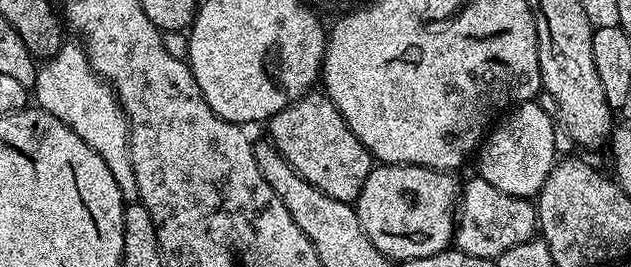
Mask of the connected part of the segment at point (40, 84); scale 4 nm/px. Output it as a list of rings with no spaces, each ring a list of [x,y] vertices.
[[[65,41],[59,46],[58,53],[46,60],[35,72],[33,99],[57,121],[69,125],[105,165],[109,165],[109,173],[113,173],[113,181],[117,181],[117,189],[121,189],[124,204],[139,202],[137,176],[133,174],[131,160],[131,130],[127,128],[127,114],[119,104],[111,86],[91,67],[87,60],[87,50],[82,42]]]

